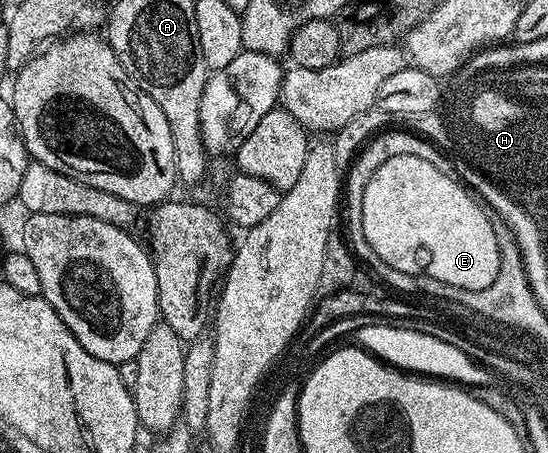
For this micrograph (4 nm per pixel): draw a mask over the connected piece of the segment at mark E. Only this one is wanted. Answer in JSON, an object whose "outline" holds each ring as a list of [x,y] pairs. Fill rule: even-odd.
{"outline":[[[395,156],[380,164],[376,176],[362,189],[360,217],[360,231],[368,244],[372,244],[372,252],[376,252],[384,264],[400,272],[428,276],[459,290],[486,286],[486,282],[494,278],[494,270],[498,270],[498,250],[494,250],[494,234],[490,234],[491,215],[461,181],[449,178],[434,162],[420,160],[417,156]]]}

